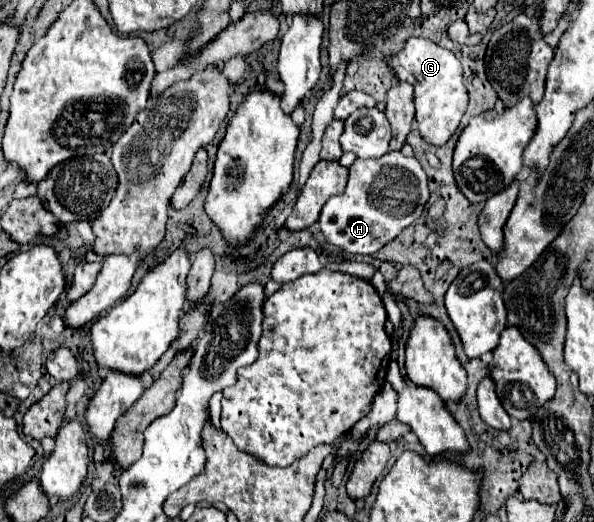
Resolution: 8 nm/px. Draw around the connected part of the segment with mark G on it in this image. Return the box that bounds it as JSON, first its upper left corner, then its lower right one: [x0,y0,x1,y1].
[384,36,468,146]

